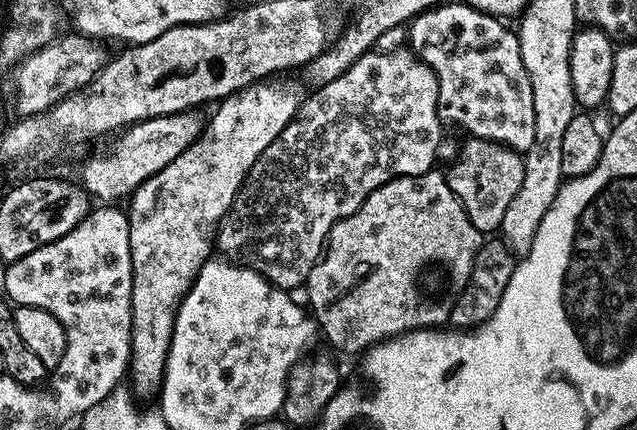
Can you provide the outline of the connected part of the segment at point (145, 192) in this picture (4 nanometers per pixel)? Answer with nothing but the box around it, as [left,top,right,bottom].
[126,76,306,392]

